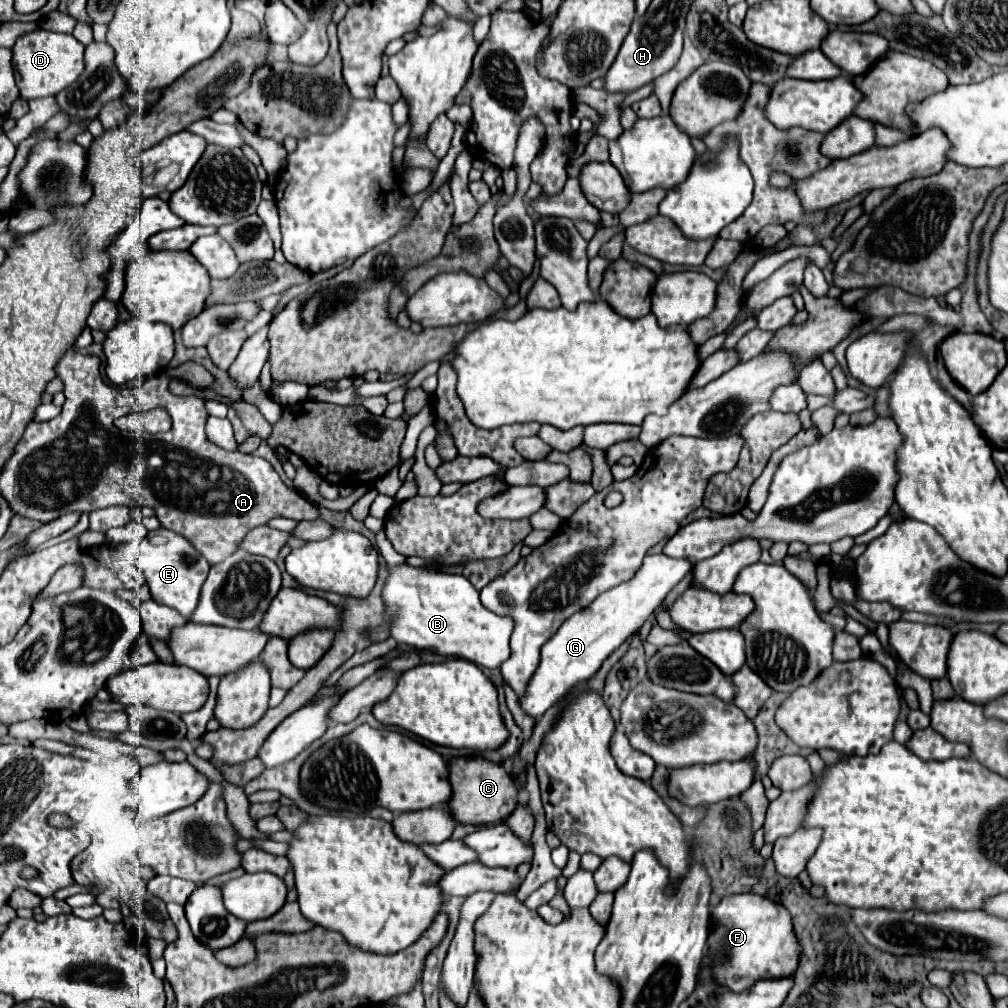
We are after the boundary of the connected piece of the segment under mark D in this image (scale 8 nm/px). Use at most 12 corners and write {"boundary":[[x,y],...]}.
{"boundary":[[34,30],[16,40],[24,100],[56,96],[84,70],[72,34]]}

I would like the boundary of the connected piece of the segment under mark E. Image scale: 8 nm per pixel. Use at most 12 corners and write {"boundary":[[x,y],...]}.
{"boundary":[[184,536],[142,542],[152,600],[188,620],[210,564]]}

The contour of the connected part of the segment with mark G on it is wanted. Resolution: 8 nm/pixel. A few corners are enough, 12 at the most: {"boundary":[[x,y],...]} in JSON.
{"boundary":[[648,554],[542,646],[518,698],[540,720],[688,574]]}

